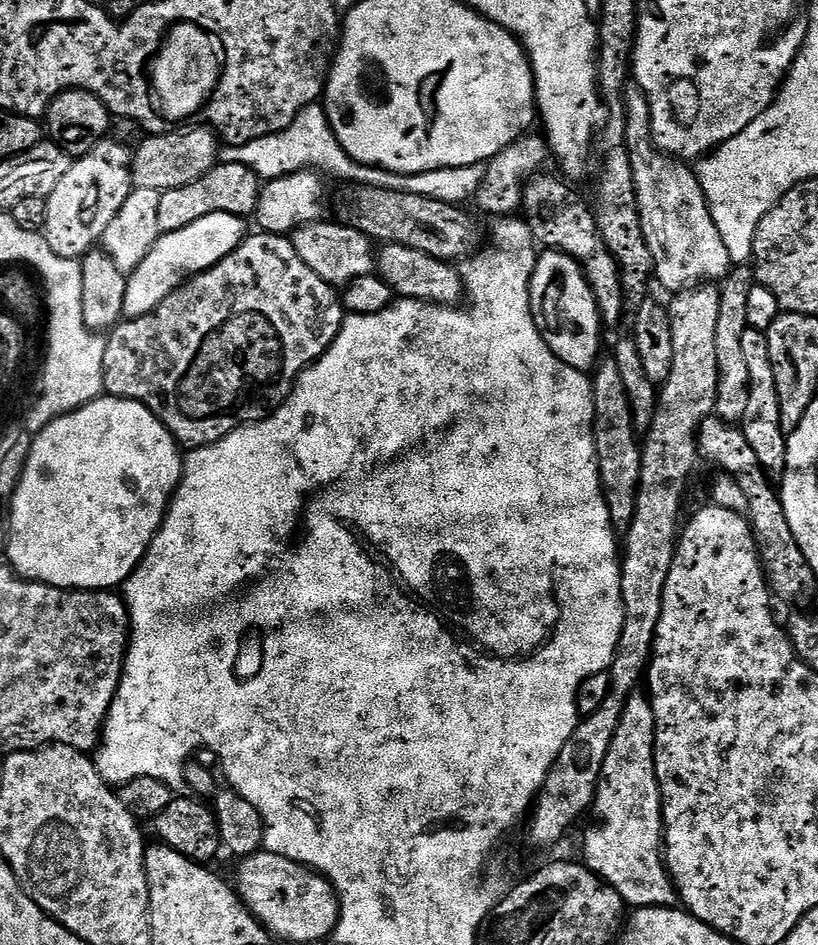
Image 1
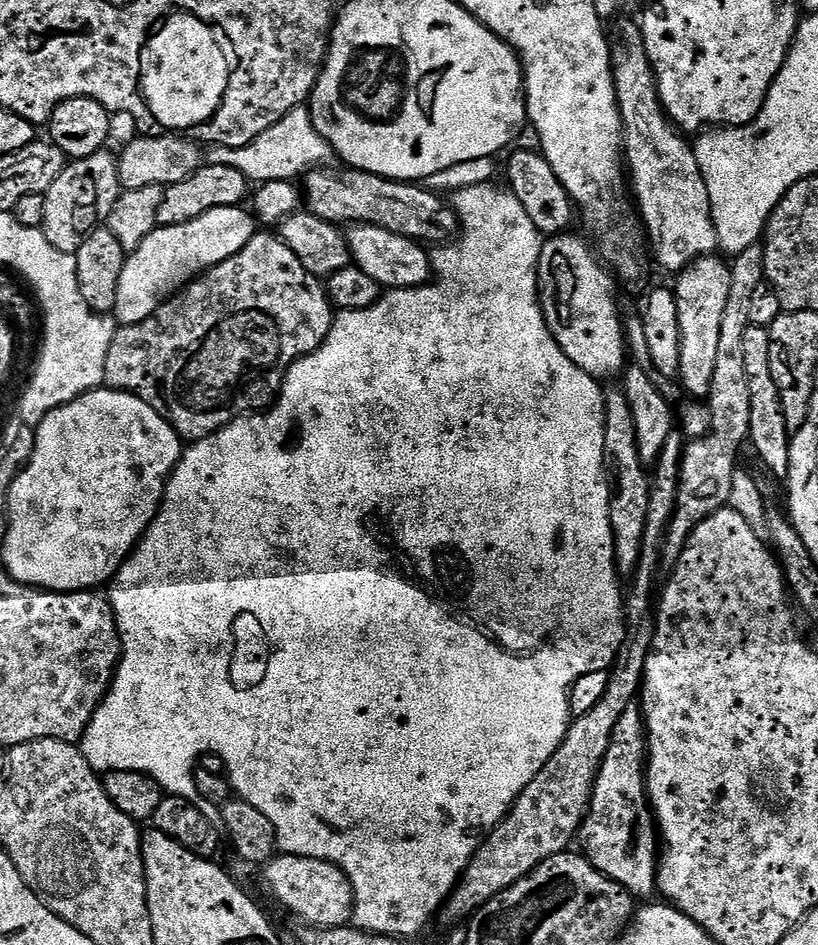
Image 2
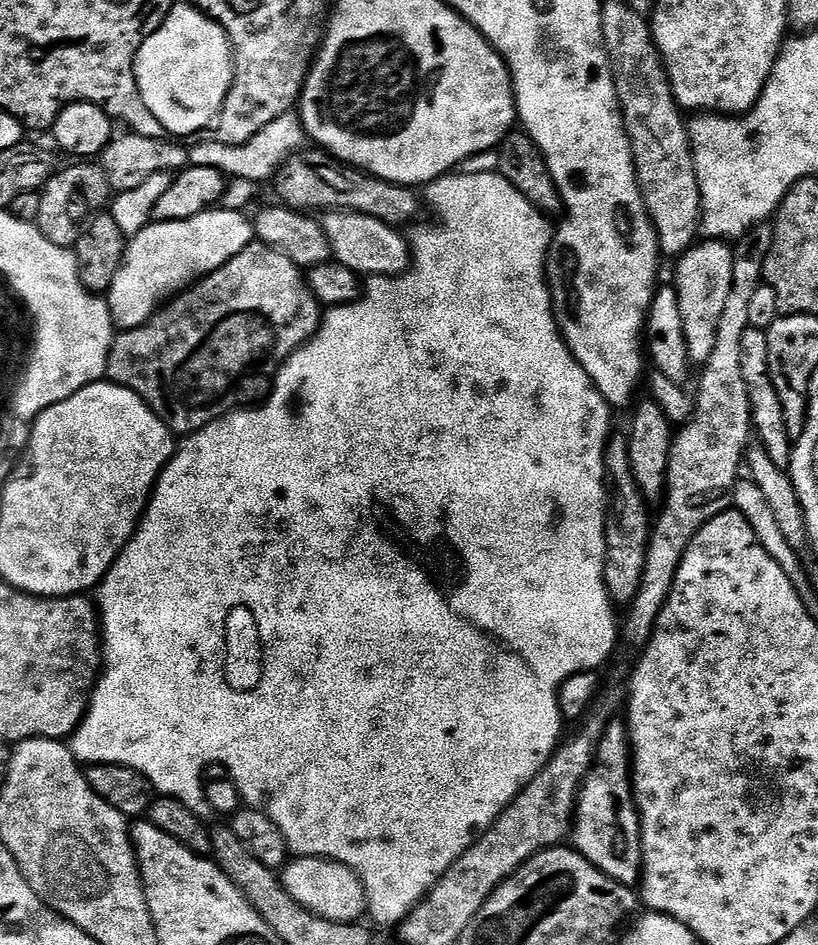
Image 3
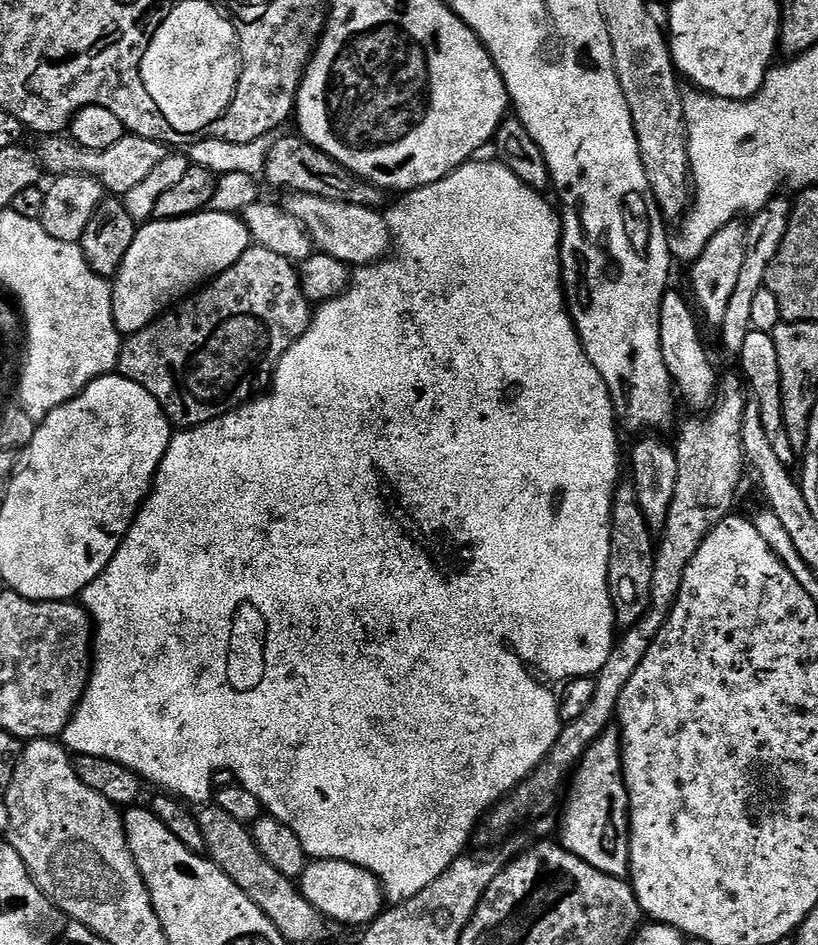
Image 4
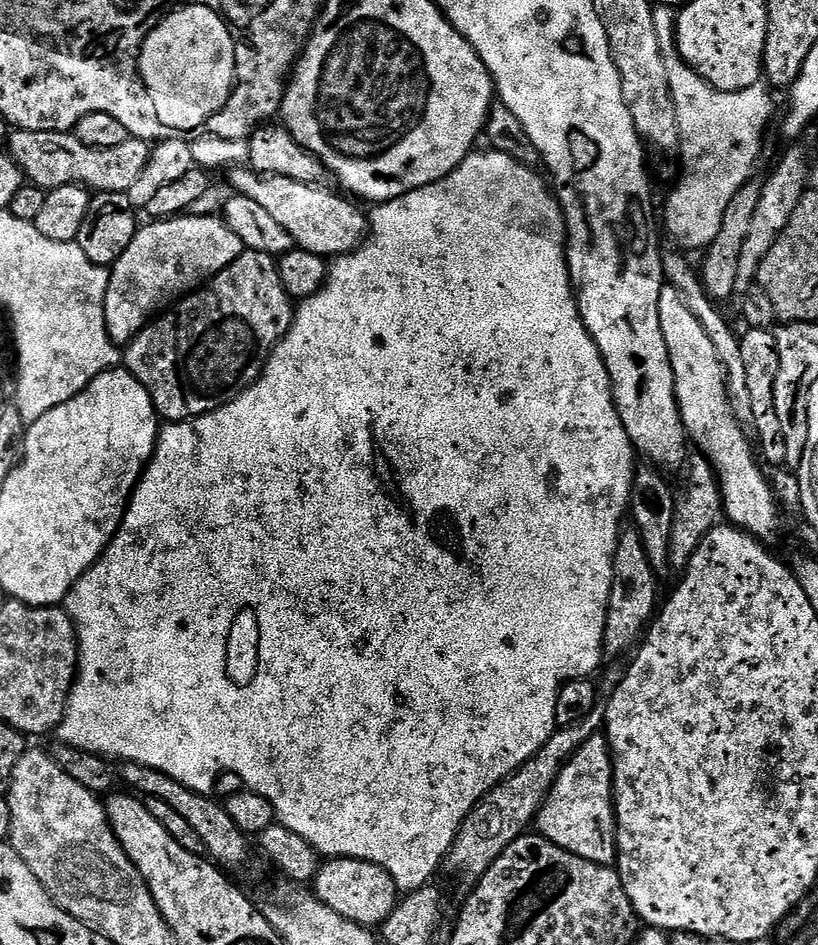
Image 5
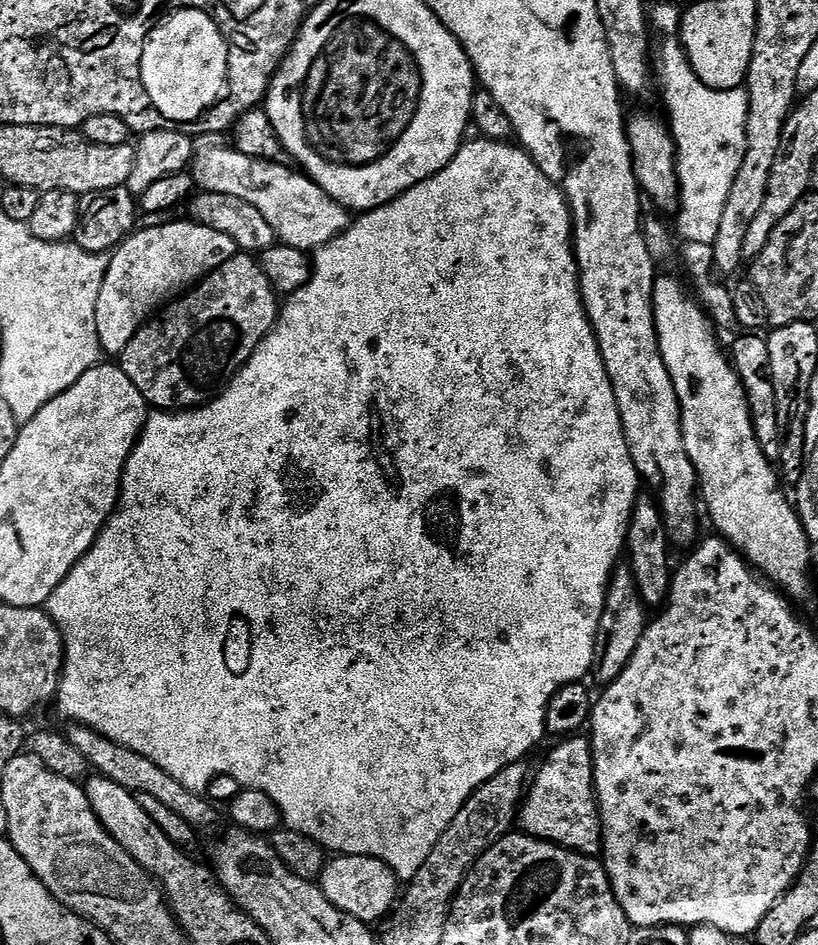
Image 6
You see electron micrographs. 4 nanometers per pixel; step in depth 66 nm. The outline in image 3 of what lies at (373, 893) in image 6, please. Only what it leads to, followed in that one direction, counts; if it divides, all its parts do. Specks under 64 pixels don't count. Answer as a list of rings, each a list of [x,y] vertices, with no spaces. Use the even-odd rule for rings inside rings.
[[[302,856],[289,859],[282,869],[284,889],[306,910],[326,918],[330,922],[351,924],[361,919],[368,910],[368,896],[364,893],[364,883],[354,869],[336,860],[322,856]]]

